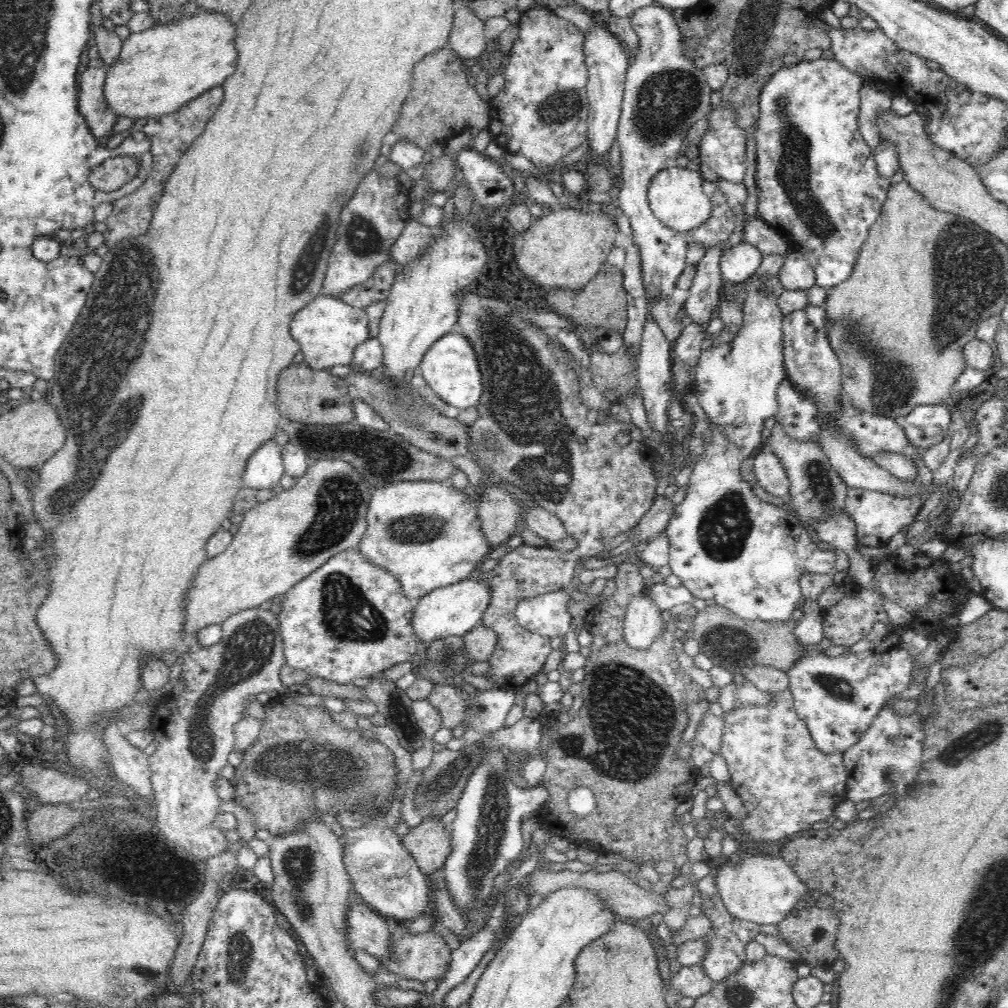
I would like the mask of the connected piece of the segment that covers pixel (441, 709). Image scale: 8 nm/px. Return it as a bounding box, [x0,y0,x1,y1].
[427,682,467,729]

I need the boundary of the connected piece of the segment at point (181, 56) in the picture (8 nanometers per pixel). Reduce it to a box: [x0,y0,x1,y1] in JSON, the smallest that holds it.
[104,8,238,118]

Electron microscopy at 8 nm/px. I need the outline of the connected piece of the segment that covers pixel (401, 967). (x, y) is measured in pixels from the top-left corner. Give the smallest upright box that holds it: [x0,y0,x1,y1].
[379,922,452,983]

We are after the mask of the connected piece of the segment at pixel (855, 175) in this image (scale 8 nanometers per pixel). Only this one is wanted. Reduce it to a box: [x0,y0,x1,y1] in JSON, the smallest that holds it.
[755,54,891,290]

